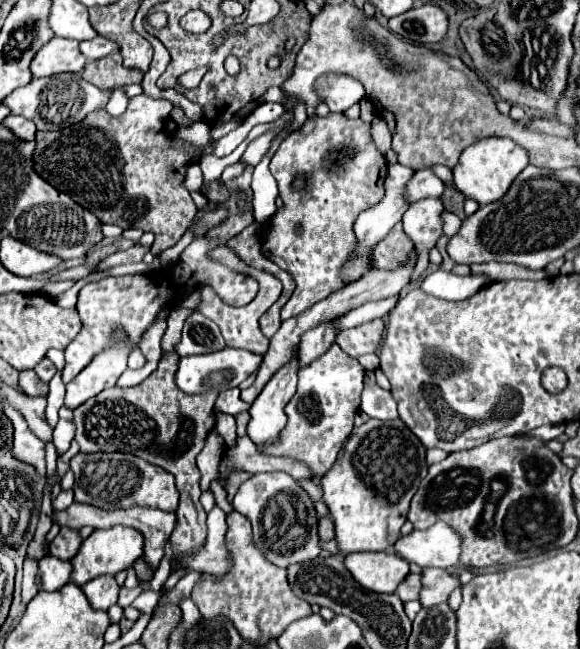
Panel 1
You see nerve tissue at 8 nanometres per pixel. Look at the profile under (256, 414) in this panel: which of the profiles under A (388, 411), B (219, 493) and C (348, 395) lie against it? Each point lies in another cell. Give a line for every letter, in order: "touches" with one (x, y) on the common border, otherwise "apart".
A: apart
B: apart
C: touches (285, 411)

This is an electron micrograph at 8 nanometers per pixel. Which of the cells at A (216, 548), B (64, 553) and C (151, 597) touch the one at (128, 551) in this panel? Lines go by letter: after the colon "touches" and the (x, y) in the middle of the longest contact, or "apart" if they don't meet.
A: apart
B: touches (77, 550)
C: apart

